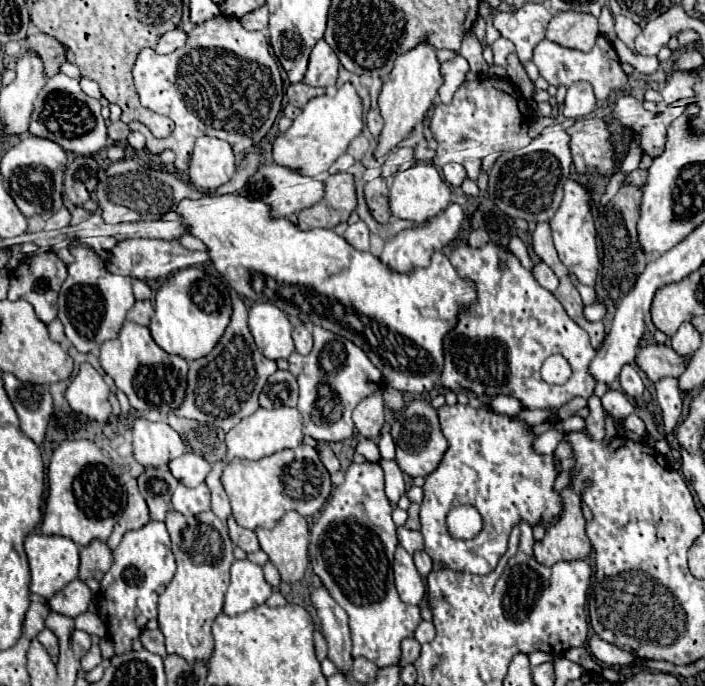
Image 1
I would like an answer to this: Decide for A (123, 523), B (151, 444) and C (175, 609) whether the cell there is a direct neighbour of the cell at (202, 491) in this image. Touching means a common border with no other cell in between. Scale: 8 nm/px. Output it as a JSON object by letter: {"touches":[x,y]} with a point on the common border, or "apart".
{"A":"apart","B":"apart","C":{"touches":[187,515]}}

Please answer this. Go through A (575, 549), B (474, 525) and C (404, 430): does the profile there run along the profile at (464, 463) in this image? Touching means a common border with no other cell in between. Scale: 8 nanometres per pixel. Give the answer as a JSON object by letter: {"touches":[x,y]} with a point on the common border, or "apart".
{"A":{"touches":[560,512]},"B":{"touches":[476,511]},"C":{"touches":[446,441]}}

